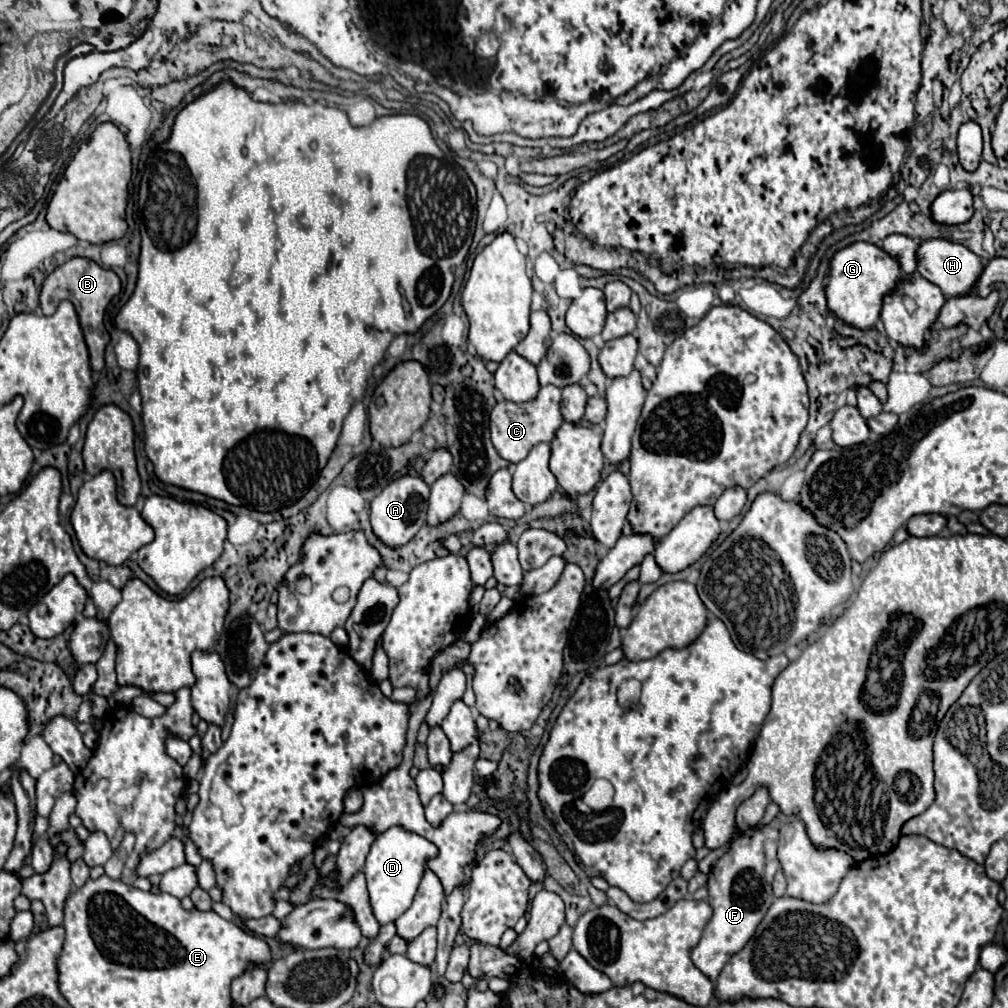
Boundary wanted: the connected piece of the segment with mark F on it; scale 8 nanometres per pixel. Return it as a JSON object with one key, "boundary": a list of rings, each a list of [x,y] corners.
{"boundary":[[[775,818],[763,828],[741,832],[741,836],[731,844],[731,850],[717,860],[709,874],[707,902],[713,908],[713,916],[705,926],[699,944],[691,950],[691,960],[711,982],[717,980],[727,960],[749,942],[773,902],[771,880],[779,870],[779,862],[775,856],[779,826],[781,822]]]}

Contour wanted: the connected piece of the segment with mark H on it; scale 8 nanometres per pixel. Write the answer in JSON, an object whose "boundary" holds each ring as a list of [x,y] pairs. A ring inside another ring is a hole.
{"boundary":[[[931,238],[931,240],[923,240],[919,250],[917,250],[917,272],[925,280],[929,280],[931,284],[939,286],[949,296],[961,296],[961,294],[971,292],[981,270],[983,270],[983,264],[981,264],[979,256],[973,254],[963,244],[957,244],[957,242]]]}

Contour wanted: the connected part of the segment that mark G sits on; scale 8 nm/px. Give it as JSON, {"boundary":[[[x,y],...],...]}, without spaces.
{"boundary":[[[853,242],[831,258],[831,272],[829,272],[829,282],[825,286],[825,296],[827,296],[827,306],[837,318],[843,322],[855,326],[855,328],[873,328],[875,322],[879,320],[883,296],[895,288],[895,284],[903,278],[903,272],[899,264],[879,246],[869,244],[869,242]]]}

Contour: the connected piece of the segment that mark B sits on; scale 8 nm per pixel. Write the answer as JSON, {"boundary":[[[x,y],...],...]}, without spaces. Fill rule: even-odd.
{"boundary":[[[75,256],[67,262],[63,262],[61,266],[57,266],[43,282],[43,290],[41,290],[43,314],[47,314],[47,308],[53,308],[53,304],[59,304],[61,300],[71,300],[75,304],[79,318],[81,318],[81,324],[85,326],[83,332],[85,332],[85,342],[89,348],[93,372],[99,372],[105,366],[103,352],[105,352],[105,346],[109,342],[109,334],[103,326],[103,316],[105,316],[107,304],[111,302],[111,298],[115,294],[119,294],[119,290],[121,290],[121,280],[113,270],[105,270],[99,264],[95,264],[93,260],[81,258],[81,256]]]}

